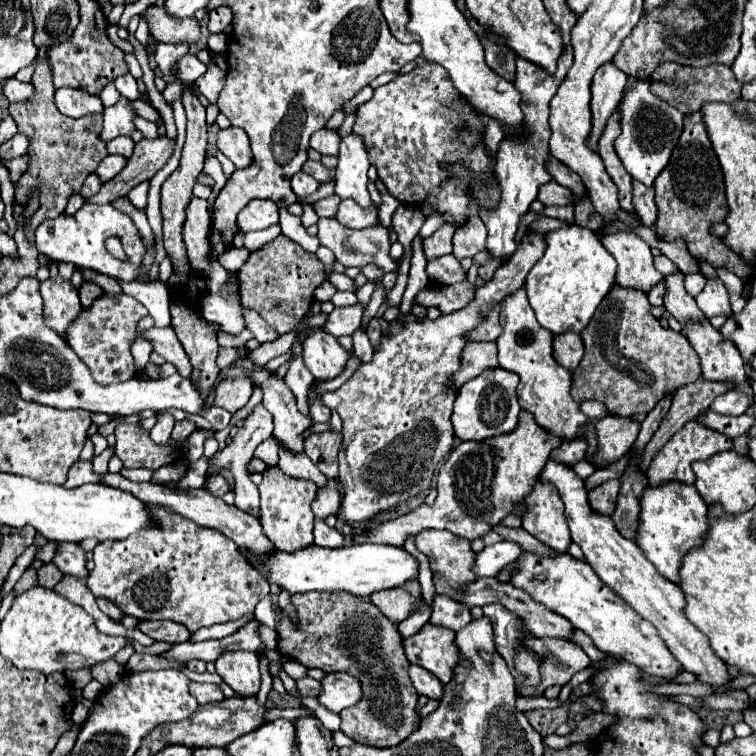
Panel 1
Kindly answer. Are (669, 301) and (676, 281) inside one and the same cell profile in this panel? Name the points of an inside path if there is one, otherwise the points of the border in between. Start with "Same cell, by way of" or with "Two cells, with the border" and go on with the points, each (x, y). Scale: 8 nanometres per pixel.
Same cell, by way of (676, 291)

